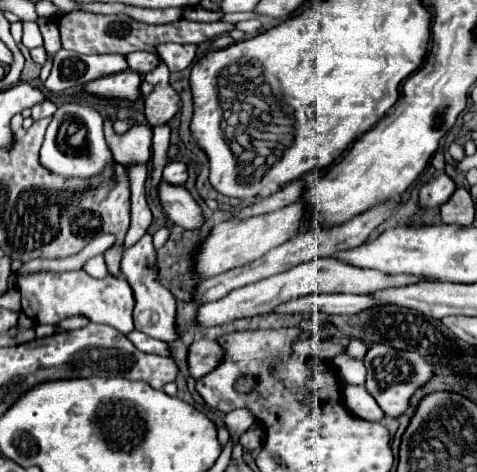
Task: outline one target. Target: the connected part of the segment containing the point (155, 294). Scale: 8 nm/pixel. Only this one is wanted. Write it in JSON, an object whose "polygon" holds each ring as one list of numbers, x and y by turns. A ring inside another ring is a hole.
{"polygon":[[145,234,135,246,127,248,127,252,123,254,121,272,135,292,135,300,137,300,135,310,133,310,135,328,149,334,151,338,159,338,159,340,171,344,171,342,179,340,179,334,177,334,177,328,175,328,177,304,175,304,175,298,171,296,171,292,157,280,157,274,151,268,153,264,155,264,155,250,153,250,153,244,151,244,151,234],[143,316,147,316,147,318,143,320]]}

